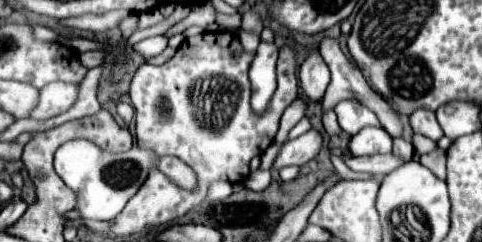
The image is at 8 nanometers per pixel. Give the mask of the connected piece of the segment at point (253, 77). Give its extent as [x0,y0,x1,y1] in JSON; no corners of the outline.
[249,41,279,113]

